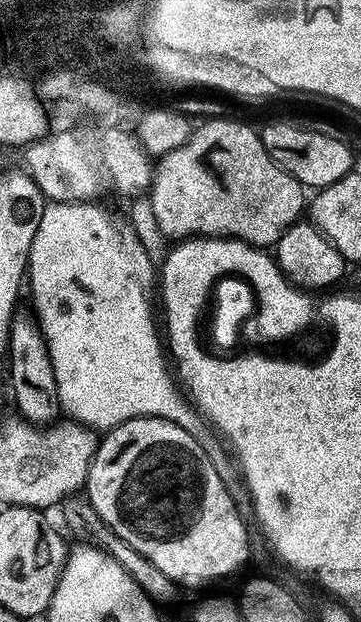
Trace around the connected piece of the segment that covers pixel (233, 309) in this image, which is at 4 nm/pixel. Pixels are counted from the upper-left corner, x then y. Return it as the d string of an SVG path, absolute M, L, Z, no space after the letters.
M224 269L221 274L209 279L197 305L197 326L190 332L189 341L197 347L204 362L228 357L238 343L245 343L248 339L259 343L267 341L263 325L263 298L252 275L243 275L237 269Z

